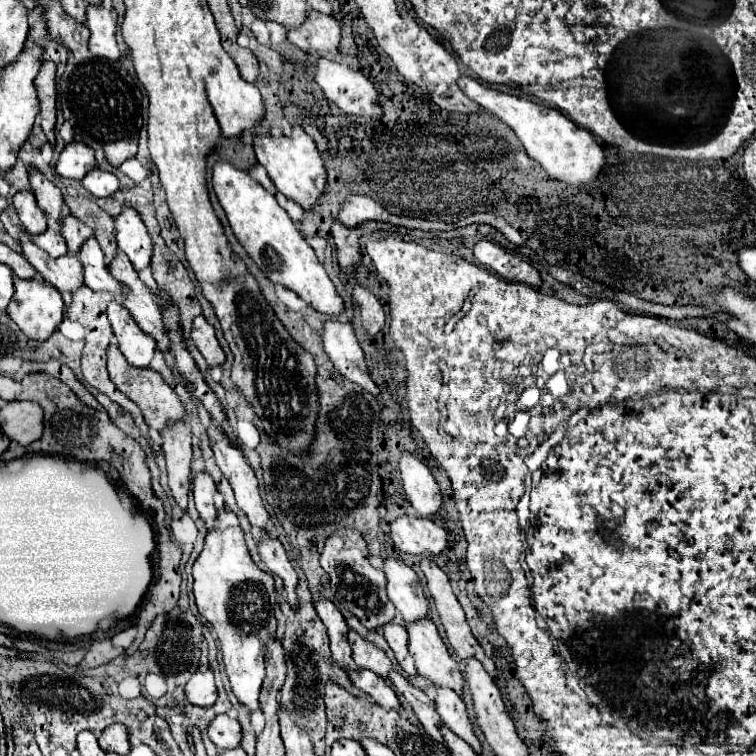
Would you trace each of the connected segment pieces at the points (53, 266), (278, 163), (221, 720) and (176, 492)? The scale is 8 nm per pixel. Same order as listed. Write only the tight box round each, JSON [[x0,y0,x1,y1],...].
[[21,232,83,292],[253,126,325,208],[209,714,241,750],[163,422,191,510]]

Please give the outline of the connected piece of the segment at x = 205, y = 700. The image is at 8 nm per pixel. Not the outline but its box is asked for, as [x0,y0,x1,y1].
[185,672,217,706]

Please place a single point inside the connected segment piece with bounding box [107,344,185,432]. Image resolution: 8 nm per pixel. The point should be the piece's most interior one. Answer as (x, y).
(160, 405)

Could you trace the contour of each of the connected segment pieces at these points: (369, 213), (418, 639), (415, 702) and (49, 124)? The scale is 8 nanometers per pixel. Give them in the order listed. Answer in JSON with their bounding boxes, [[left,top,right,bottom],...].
[[339,194,450,231],[395,618,463,694],[387,670,441,740],[35,62,55,144]]

